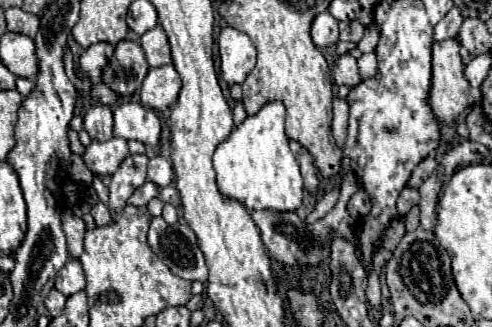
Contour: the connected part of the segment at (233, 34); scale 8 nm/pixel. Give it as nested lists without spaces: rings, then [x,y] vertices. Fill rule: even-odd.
[[[223,28],[217,40],[221,56],[221,74],[223,80],[233,86],[241,84],[247,74],[255,68],[255,46],[245,32],[235,28]]]

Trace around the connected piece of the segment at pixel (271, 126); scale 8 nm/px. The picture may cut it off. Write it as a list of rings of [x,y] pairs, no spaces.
[[[281,100],[267,102],[253,116],[247,116],[239,126],[231,130],[231,134],[215,148],[213,168],[217,172],[219,190],[245,204],[247,210],[297,210],[303,202],[303,178],[299,174],[299,164],[289,150],[289,138],[285,134],[285,106]]]

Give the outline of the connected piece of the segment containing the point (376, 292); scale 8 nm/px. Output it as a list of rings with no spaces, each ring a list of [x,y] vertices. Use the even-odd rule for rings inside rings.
[[[371,272],[369,274],[367,300],[371,302],[371,306],[379,306],[381,304],[381,284],[379,284],[379,274],[377,272]]]

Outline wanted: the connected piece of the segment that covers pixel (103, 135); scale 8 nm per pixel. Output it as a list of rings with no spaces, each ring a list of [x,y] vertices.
[[[93,106],[83,116],[83,128],[91,136],[91,140],[105,142],[113,138],[113,112],[109,106]]]

